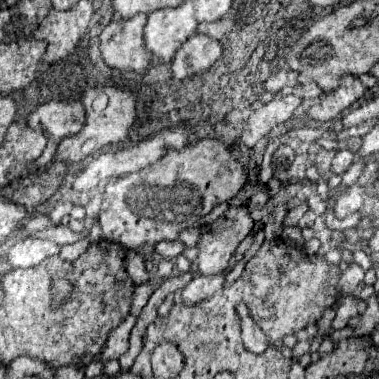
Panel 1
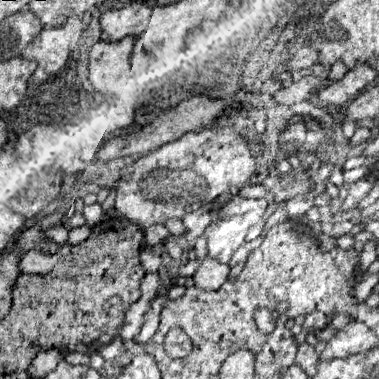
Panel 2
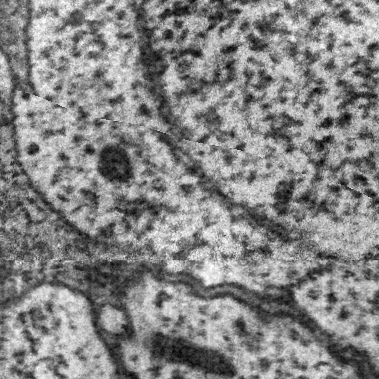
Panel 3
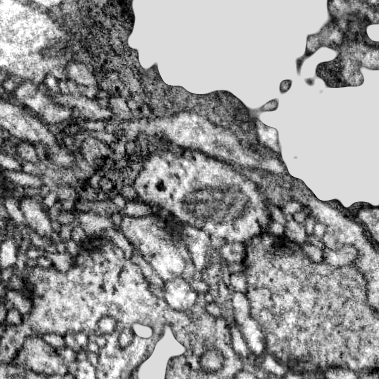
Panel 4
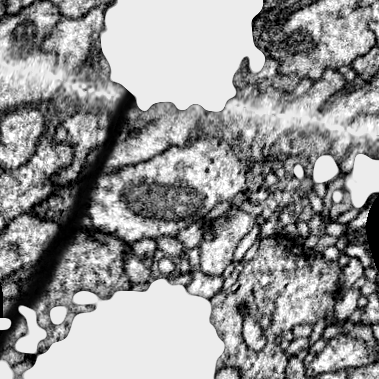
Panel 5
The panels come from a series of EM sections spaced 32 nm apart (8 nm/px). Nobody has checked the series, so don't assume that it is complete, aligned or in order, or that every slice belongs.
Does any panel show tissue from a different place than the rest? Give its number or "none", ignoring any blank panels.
3

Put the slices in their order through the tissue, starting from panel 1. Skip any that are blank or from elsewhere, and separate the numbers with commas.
1, 5, 2, 4

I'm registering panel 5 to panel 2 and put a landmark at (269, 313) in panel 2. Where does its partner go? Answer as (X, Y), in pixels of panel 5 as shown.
(258, 328)

